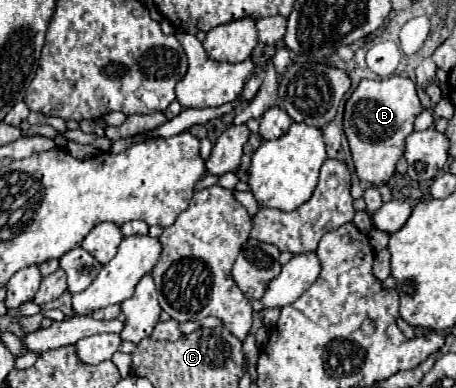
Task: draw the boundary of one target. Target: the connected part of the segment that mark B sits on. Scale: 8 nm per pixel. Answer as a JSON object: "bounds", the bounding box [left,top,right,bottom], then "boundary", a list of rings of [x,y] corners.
{"bounds":[344,76,422,186],"boundary":[[[404,76],[362,80],[344,108],[344,134],[360,182],[384,186],[396,174],[396,162],[404,154],[404,138],[414,130],[414,118],[422,112],[416,84]]]}

